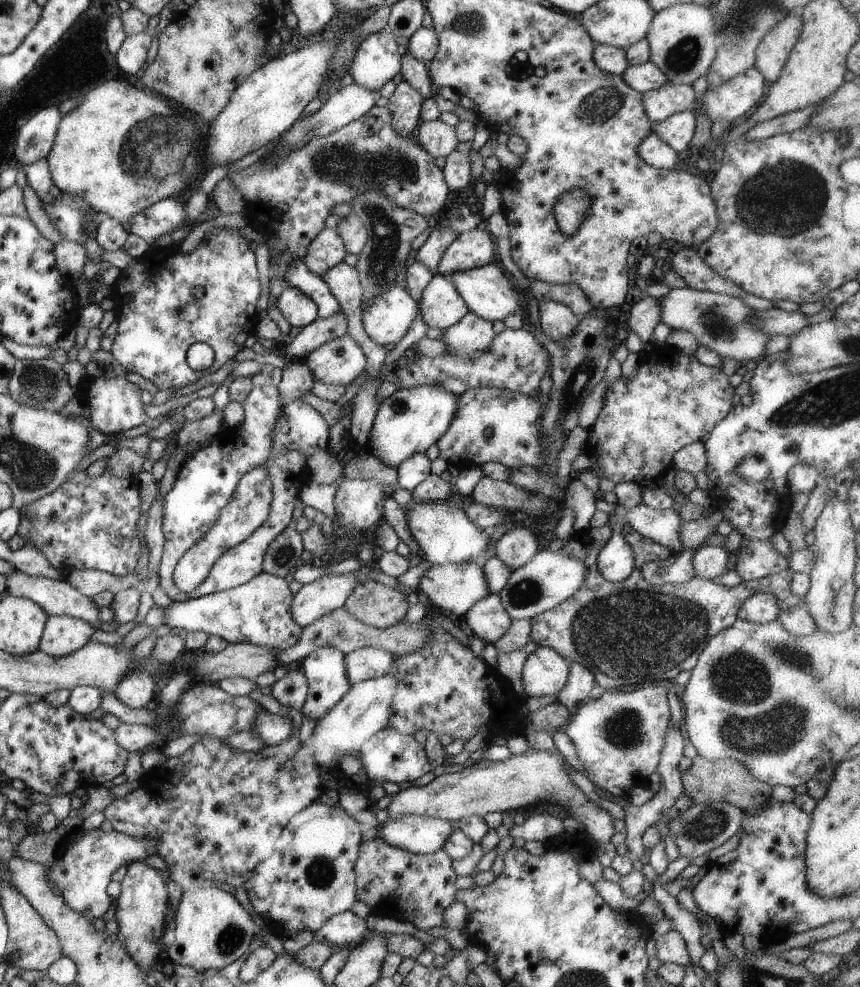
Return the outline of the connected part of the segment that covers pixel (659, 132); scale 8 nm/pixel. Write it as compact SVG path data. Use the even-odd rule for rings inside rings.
M686 110L653 125L653 132L660 140L669 144L677 153L684 152L695 137L697 116L692 111Z

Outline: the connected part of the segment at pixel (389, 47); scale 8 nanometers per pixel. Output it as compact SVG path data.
M384 28L364 38L349 68L354 83L379 94L382 86L401 72L402 48L394 37Z

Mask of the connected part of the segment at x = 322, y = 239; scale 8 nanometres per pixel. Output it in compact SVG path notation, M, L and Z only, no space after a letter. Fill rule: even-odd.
M322 229L308 245L302 260L318 276L344 260L347 252L342 237L334 229Z

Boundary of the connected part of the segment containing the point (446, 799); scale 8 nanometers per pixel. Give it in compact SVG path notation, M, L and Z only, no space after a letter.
M529 748L519 755L510 755L509 758L502 761L488 761L481 759L470 767L464 767L463 770L456 773L445 773L438 777L428 778L422 782L413 784L404 788L392 796L392 802L387 806L390 819L401 817L402 815L426 815L427 817L439 818L458 822L467 816L476 815L486 816L488 812L511 812L516 813L524 806L530 806L538 802L550 802L561 806L570 817L582 822L585 826L586 836L599 845L608 843L614 832L613 818L610 813L602 807L596 805L588 799L586 794L571 779L570 774L565 767L565 757L556 751L539 751Z

